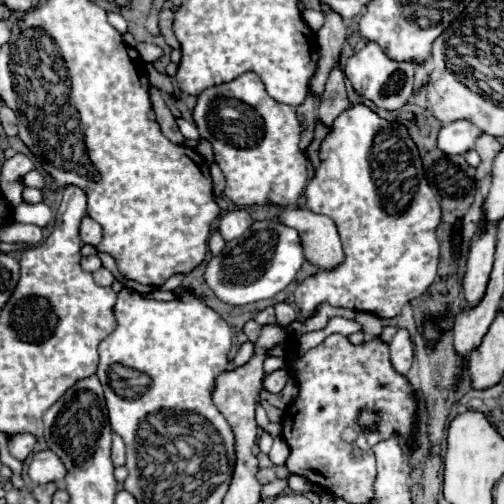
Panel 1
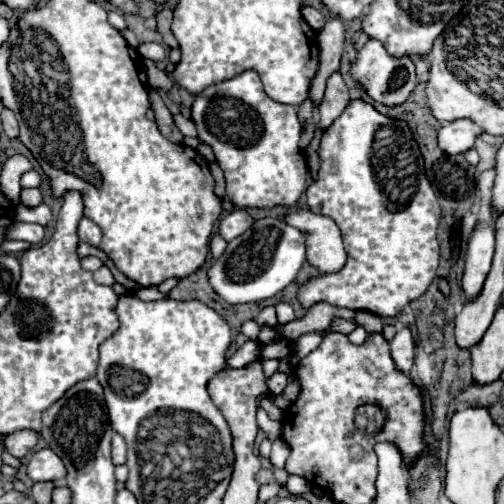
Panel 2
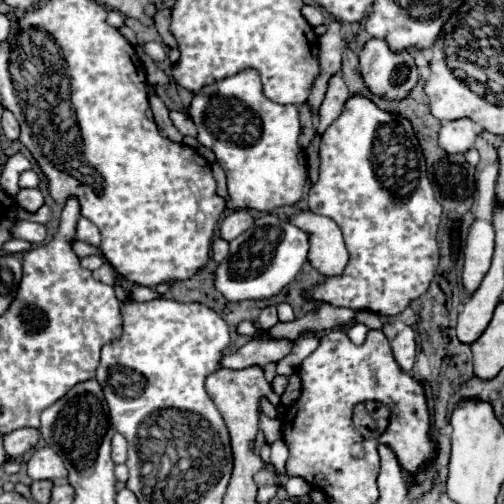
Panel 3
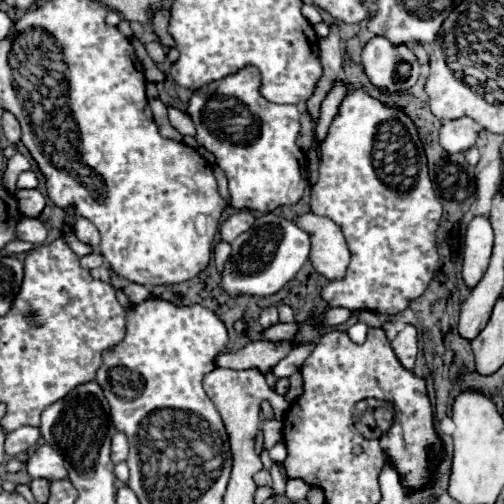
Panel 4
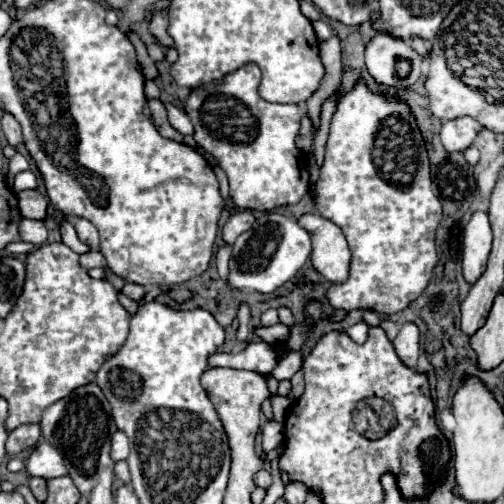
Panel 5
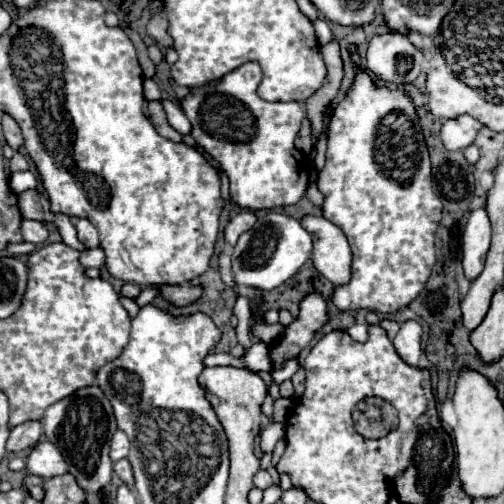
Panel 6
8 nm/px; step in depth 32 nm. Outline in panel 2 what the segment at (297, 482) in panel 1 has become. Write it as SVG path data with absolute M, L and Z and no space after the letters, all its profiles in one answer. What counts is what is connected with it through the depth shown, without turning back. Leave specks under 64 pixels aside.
M290 476L288 482L286 482L286 490L292 496L304 496L306 492L312 490L312 486L304 478L300 478L300 476Z

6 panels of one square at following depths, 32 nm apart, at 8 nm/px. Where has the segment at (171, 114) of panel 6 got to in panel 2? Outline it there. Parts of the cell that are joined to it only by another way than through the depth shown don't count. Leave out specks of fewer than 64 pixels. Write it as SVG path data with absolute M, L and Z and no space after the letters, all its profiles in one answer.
M174 114L174 124L178 126L178 130L184 134L184 136L196 136L196 126L192 120L184 118L182 114Z

